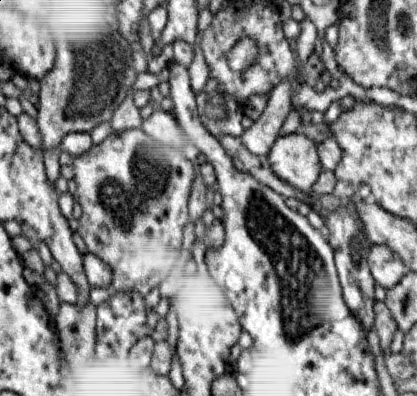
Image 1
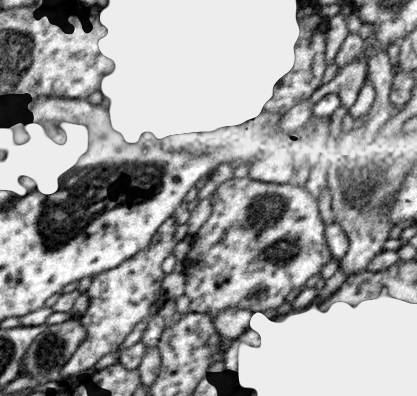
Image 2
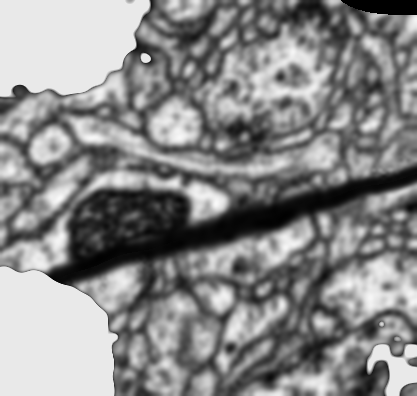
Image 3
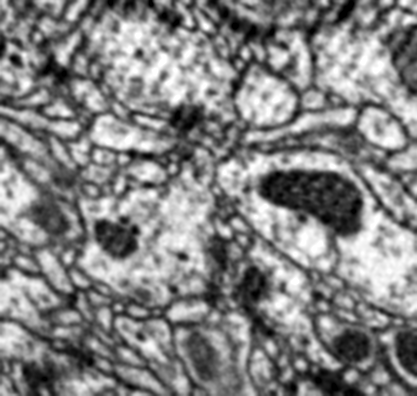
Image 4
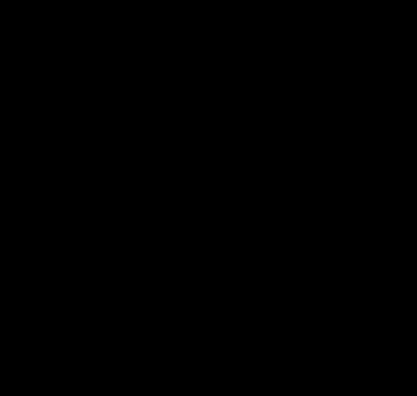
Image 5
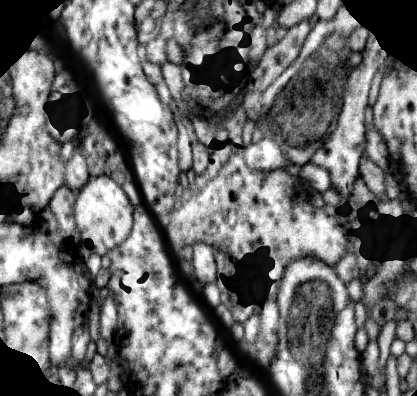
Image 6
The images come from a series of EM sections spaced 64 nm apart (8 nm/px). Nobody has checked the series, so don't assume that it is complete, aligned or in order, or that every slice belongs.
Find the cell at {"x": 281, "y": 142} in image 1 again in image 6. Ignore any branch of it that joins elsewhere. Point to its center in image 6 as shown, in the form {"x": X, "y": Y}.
{"x": 102, "y": 212}

